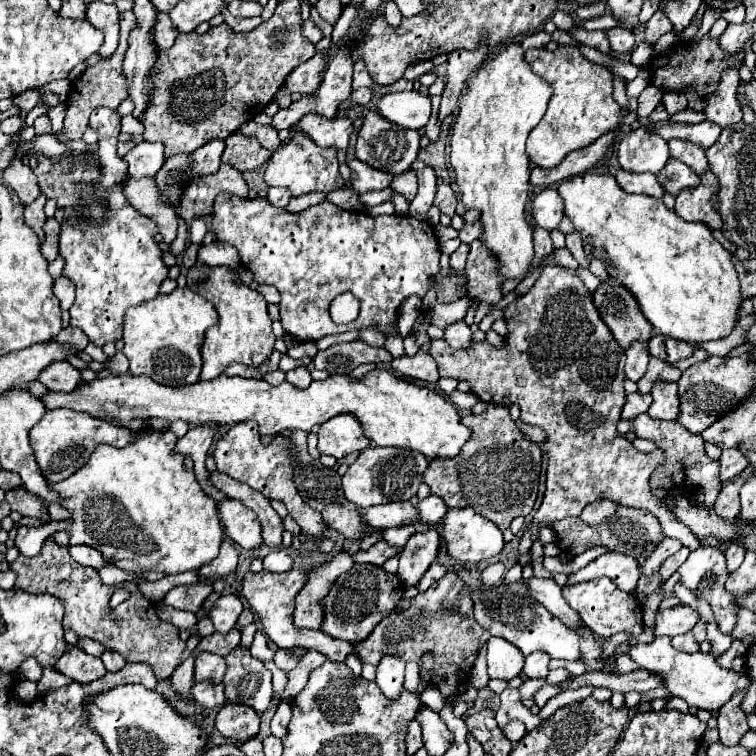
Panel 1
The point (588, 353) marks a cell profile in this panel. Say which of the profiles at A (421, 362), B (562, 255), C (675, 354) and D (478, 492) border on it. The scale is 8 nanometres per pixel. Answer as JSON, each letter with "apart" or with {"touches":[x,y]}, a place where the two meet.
{"A":{"touches":[435,361]},"B":{"touches":[558,265]},"C":"apart","D":{"touches":[498,405]}}

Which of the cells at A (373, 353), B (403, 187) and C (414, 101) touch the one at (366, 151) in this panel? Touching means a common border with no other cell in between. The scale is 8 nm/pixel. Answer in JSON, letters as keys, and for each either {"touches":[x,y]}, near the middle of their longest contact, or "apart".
{"A":"apart","B":{"touches":[403,172]},"C":{"touches":[393,122]}}

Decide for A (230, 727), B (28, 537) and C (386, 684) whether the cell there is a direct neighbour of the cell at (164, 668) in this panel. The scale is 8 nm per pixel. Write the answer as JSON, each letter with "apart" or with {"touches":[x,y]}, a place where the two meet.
{"A":"apart","B":{"touches":[38,553]},"C":"apart"}

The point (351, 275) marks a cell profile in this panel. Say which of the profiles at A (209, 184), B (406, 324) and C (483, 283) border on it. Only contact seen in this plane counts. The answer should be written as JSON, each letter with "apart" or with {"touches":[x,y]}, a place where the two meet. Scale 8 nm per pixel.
{"A":{"touches":[226,194]},"B":{"touches":[400,309]},"C":{"touches":[466,283]}}

